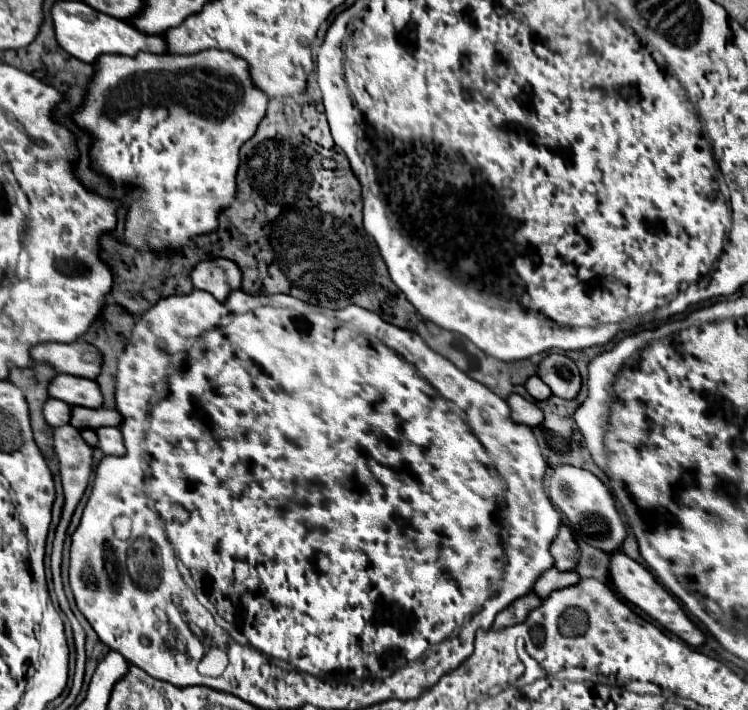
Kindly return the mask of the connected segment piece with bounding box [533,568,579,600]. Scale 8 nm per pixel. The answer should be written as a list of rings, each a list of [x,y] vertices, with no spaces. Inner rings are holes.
[[[549,568],[547,572],[543,572],[539,576],[539,580],[535,582],[533,586],[533,592],[545,600],[553,590],[561,590],[561,588],[567,588],[567,586],[573,586],[579,582],[579,576],[577,572],[559,572],[555,568]]]

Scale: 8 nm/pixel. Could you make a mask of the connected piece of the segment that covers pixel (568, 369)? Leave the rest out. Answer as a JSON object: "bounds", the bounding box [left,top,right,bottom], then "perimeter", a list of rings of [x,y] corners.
{"bounds":[537,354,581,400],"perimeter":[[[549,354],[539,364],[537,376],[551,388],[559,398],[573,400],[581,388],[581,376],[571,358],[565,354]]]}

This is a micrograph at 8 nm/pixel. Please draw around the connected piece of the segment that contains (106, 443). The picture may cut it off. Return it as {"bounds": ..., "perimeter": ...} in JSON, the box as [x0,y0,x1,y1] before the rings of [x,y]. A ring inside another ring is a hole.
{"bounds":[95,428,123,456],"perimeter":[[[99,428],[95,430],[99,438],[99,448],[103,454],[113,454],[113,456],[123,456],[123,438],[119,434],[119,428]]]}

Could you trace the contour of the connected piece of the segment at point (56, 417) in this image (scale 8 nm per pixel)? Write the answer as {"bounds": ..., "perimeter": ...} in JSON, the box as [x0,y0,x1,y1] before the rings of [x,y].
{"bounds":[43,398,71,426],"perimeter":[[[49,398],[43,406],[43,416],[45,416],[45,422],[49,426],[63,426],[69,422],[69,412],[71,412],[71,406],[67,406],[65,402],[61,400],[53,400]]]}

